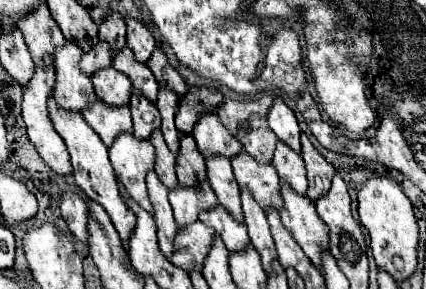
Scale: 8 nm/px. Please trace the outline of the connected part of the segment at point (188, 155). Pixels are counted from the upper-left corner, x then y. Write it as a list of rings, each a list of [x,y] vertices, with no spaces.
[[[181,135],[181,151],[177,157],[177,177],[181,187],[197,187],[207,179],[205,157],[201,157],[193,135]]]

